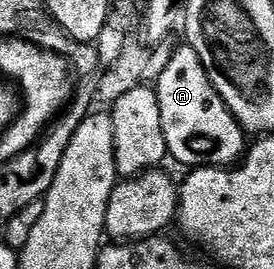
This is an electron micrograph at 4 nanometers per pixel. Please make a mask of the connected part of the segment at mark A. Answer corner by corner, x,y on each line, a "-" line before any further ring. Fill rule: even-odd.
188,46
177,48
170,60
163,63
163,74
155,81
155,91
159,98
159,118
163,118
163,138
167,142
167,153
181,164
186,164
186,169
194,168
227,168
236,165
246,151
247,133
231,110
223,102
219,90
211,82
203,62
199,62
199,54

